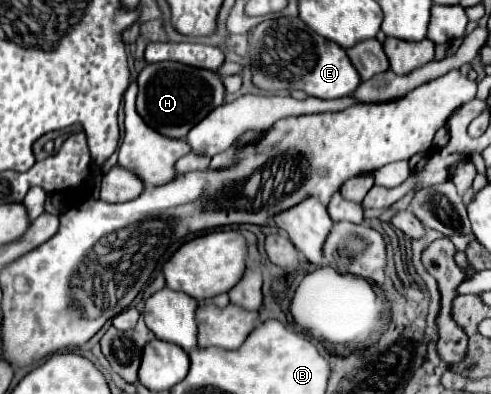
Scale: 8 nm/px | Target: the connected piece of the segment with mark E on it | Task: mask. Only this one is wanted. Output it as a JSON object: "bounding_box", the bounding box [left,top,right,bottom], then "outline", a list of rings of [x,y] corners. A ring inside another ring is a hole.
{"bounding_box":[248,17,360,99],"outline":[[[274,17],[268,21],[262,21],[256,25],[256,29],[248,35],[248,45],[252,53],[252,85],[260,91],[294,91],[302,89],[306,95],[320,97],[320,99],[338,99],[350,95],[360,85],[360,75],[350,63],[346,51],[336,45],[334,41],[328,41],[320,37],[318,33],[310,31],[306,23],[302,23],[300,17]],[[288,27],[298,27],[300,35],[294,35],[294,39],[288,35]]]}

